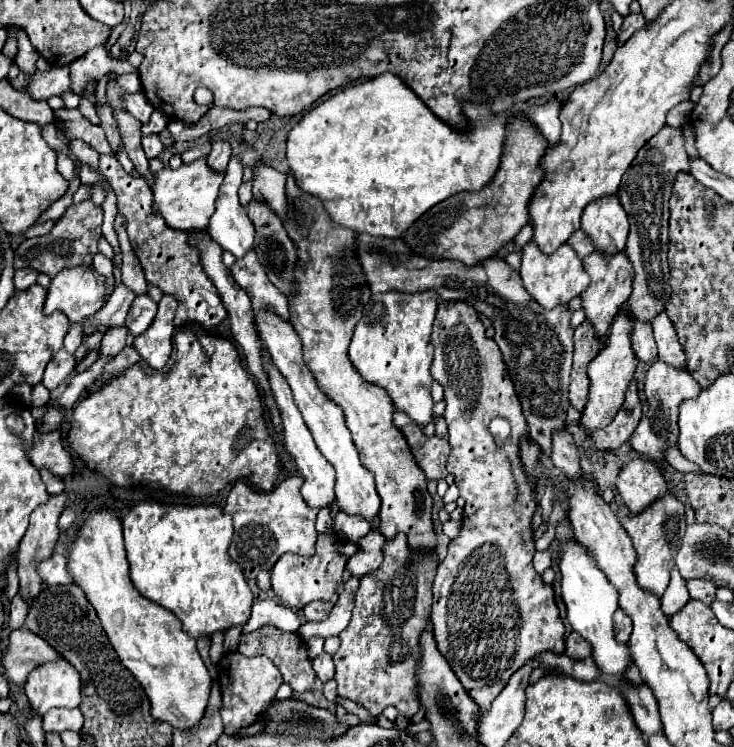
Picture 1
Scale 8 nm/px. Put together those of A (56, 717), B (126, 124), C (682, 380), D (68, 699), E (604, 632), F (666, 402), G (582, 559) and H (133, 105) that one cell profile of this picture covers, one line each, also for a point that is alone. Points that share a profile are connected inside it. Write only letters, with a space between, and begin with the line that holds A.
A
B
C F
D
E G
H

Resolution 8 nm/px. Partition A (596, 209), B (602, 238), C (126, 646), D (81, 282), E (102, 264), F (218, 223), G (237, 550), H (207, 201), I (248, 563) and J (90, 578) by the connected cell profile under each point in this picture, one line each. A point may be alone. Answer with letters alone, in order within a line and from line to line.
A B
C J
D
E
F
G I
H

